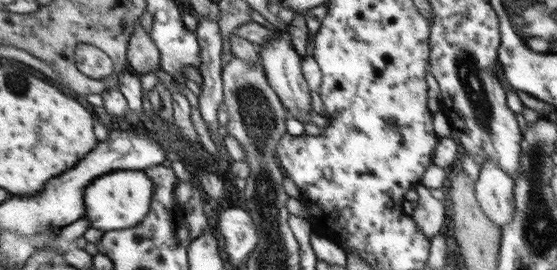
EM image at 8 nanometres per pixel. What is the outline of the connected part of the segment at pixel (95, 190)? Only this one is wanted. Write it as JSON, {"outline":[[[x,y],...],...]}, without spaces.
{"outline":[[[121,170],[99,176],[89,184],[89,226],[103,232],[135,227],[150,211],[153,200],[153,180],[143,171]]]}

